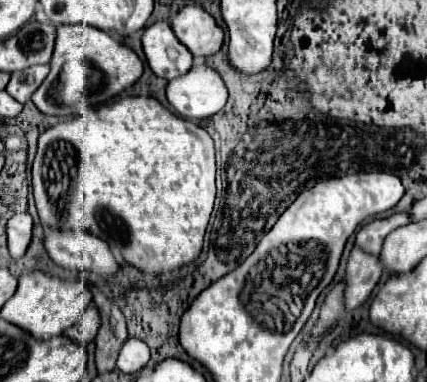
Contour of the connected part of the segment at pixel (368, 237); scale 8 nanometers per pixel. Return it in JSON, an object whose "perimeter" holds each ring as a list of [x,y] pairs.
{"perimeter":[[[394,213],[392,217],[386,219],[376,219],[372,223],[366,223],[358,233],[356,233],[356,247],[366,249],[366,253],[370,255],[378,255],[382,249],[382,241],[388,233],[392,233],[394,229],[402,227],[410,223],[408,213]]]}

